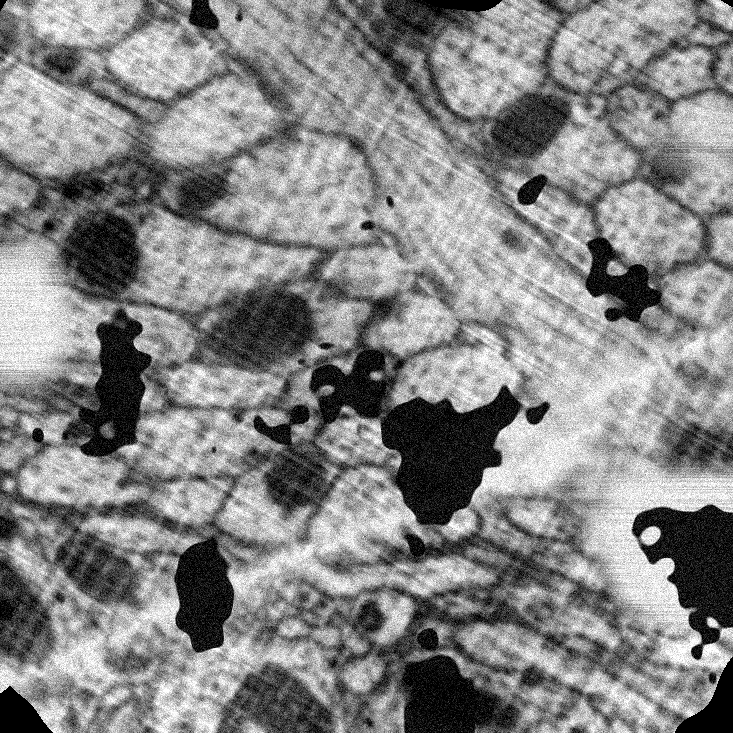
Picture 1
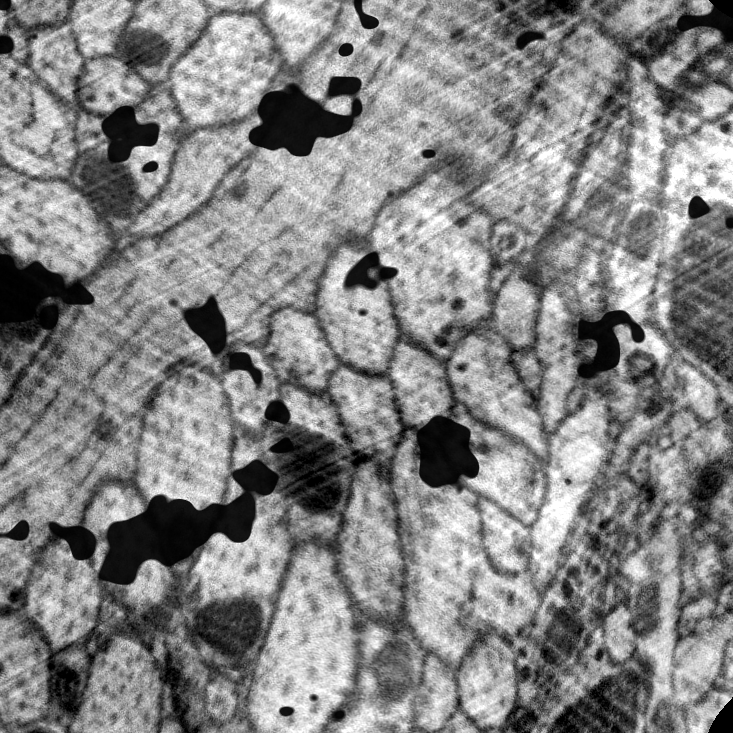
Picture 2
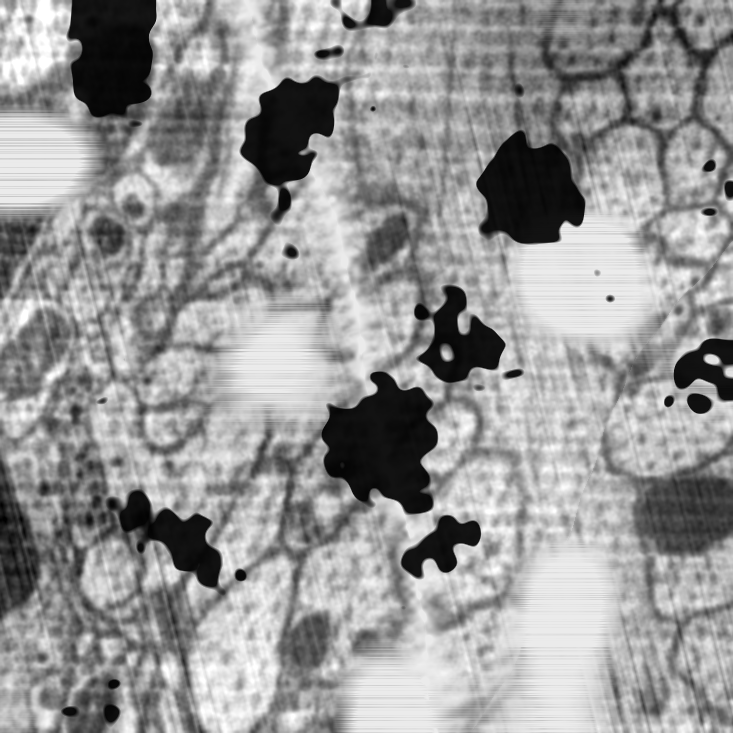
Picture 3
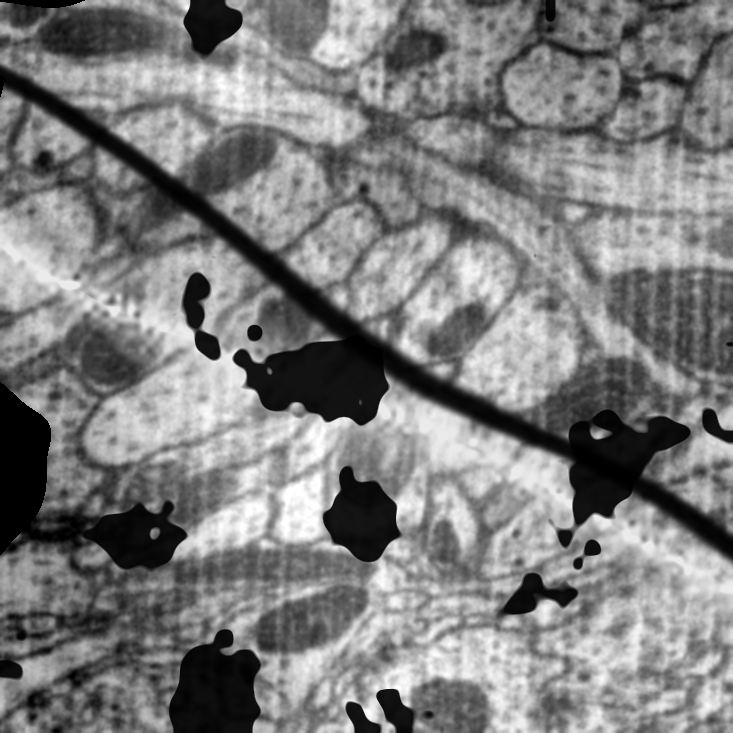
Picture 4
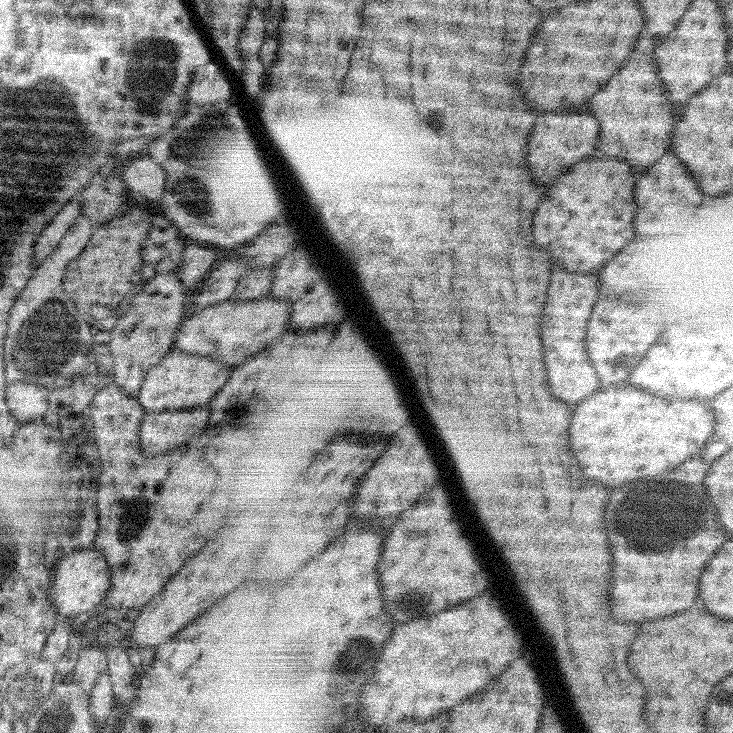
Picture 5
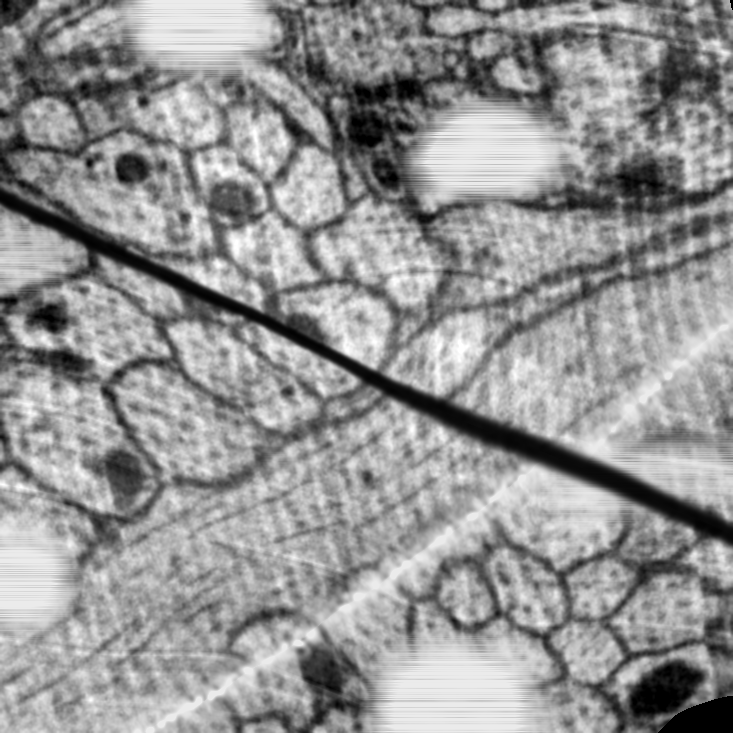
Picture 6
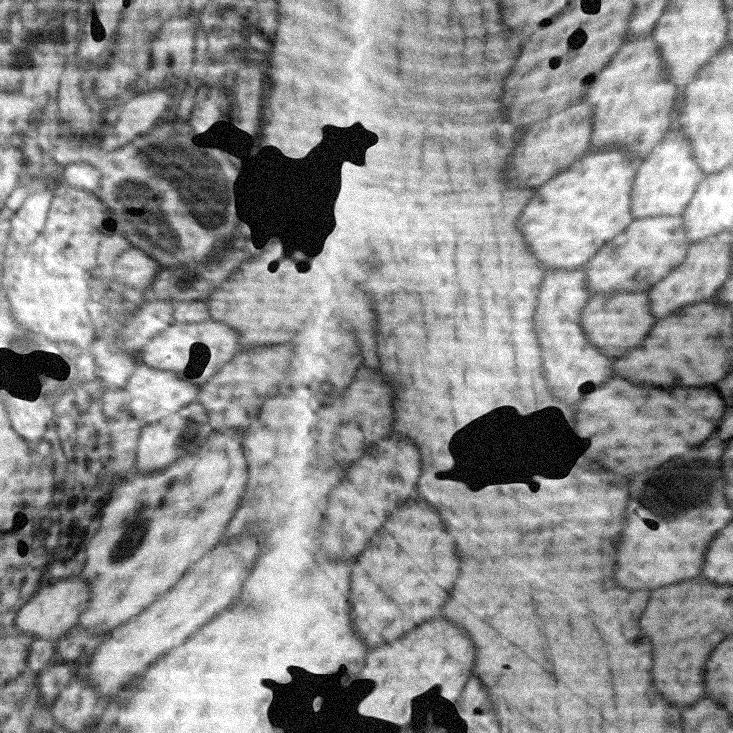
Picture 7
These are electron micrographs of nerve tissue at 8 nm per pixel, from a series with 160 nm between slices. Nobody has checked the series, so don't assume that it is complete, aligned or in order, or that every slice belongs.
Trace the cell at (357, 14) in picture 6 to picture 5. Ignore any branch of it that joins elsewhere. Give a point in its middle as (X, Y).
(103, 274)

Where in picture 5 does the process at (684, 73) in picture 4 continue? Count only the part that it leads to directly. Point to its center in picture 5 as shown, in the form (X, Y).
(635, 118)

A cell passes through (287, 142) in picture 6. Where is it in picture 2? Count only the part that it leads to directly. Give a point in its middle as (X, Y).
(498, 467)

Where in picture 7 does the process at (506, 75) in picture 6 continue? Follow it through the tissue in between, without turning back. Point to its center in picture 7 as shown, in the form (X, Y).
(135, 116)

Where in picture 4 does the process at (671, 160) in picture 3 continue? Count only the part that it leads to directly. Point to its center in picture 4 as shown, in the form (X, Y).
(592, 19)

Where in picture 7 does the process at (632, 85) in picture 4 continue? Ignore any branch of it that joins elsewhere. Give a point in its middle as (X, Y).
(553, 145)

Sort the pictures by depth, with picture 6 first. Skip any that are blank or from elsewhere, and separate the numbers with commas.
6, 7, 5, 3, 2, 1, 4

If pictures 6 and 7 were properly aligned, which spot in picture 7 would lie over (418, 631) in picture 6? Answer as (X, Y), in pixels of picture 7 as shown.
(629, 382)

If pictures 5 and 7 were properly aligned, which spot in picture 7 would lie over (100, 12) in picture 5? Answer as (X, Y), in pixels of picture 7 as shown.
(53, 33)

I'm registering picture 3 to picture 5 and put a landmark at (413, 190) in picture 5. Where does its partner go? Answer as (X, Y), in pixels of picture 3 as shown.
(434, 172)

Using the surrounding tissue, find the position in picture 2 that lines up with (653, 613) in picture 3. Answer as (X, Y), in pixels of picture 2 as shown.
(6, 415)

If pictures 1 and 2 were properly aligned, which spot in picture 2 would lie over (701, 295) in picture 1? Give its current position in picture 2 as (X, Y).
(292, 3)

